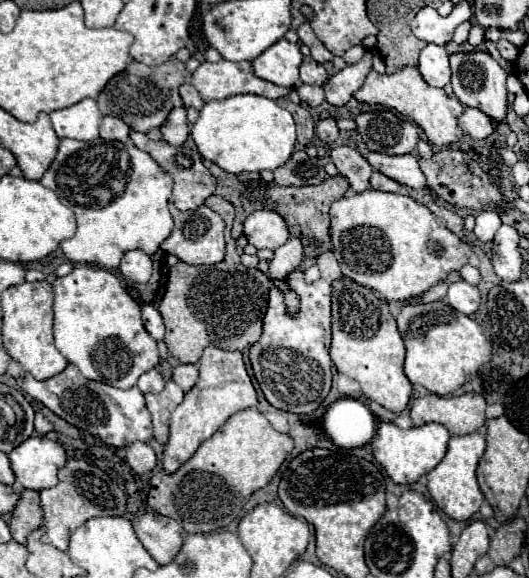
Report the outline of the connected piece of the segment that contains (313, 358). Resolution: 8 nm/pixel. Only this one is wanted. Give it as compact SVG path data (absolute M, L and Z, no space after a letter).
M300 268L290 272L286 280L288 280L290 288L298 294L300 308L298 308L296 314L290 314L286 310L282 292L276 286L272 286L270 288L270 300L268 300L268 312L264 316L264 332L262 332L260 340L250 346L248 356L250 356L250 362L252 362L256 382L260 384L266 400L274 408L286 410L286 412L296 412L296 414L310 414L328 396L330 380L332 380L330 378L332 360L328 356L328 350L330 350L330 284L324 278L318 278L316 282L306 282L304 272Z

